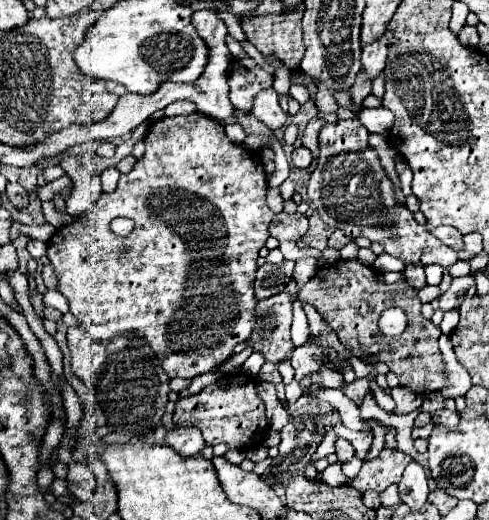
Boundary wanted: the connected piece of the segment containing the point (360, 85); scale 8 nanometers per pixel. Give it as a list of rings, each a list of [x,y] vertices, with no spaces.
[[[361,70],[355,76],[355,80],[353,80],[353,84],[349,86],[347,92],[351,94],[351,110],[353,110],[353,114],[359,114],[363,110],[363,100],[371,94],[371,80],[365,74],[365,70]]]

